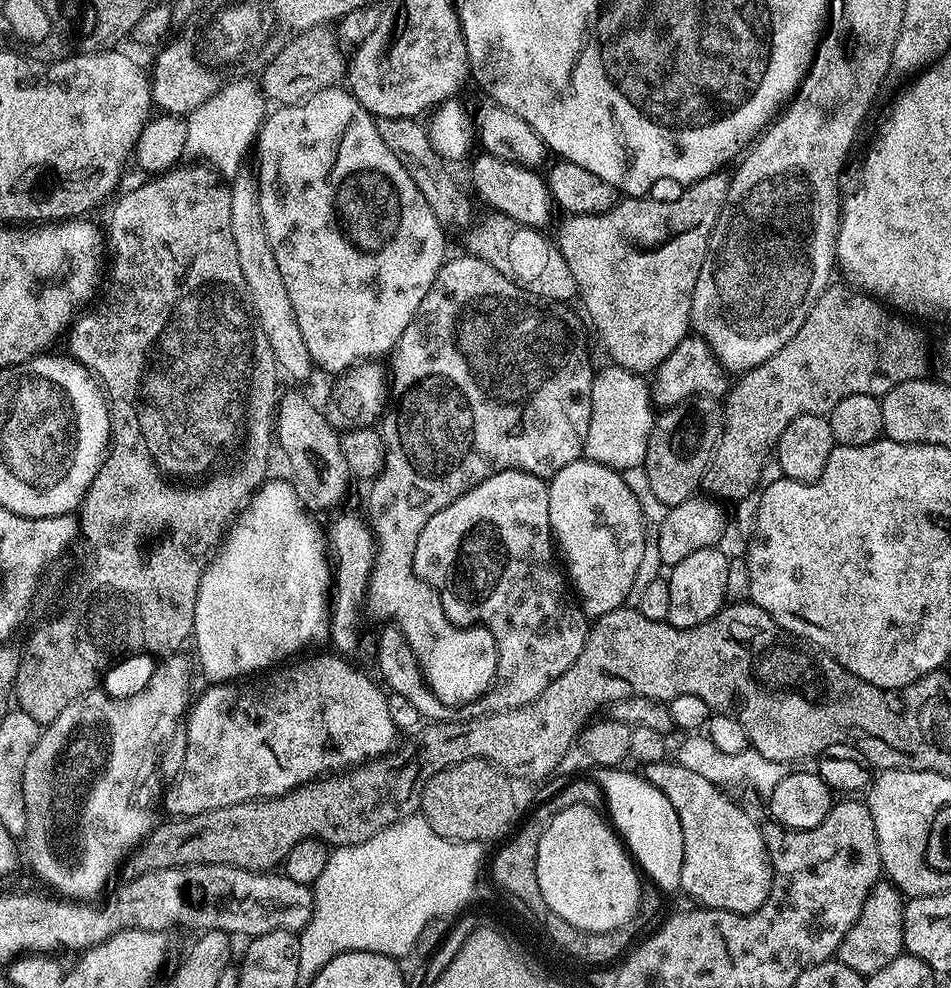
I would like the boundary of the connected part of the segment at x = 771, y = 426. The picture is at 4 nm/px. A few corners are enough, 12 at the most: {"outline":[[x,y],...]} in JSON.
{"outline":[[829,286],[723,401],[702,485],[739,502],[778,438],[930,368],[904,318]]}

